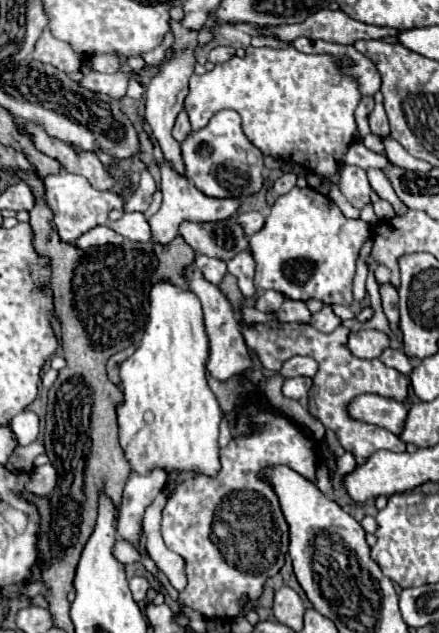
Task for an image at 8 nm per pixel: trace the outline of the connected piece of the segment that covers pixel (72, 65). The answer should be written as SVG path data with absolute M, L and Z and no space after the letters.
M45 29L41 39L37 41L33 59L41 61L41 63L49 63L49 65L57 67L59 71L67 71L67 73L79 71L79 67L83 63L83 61L79 61L79 57L75 57L75 53L71 53L71 45L51 37L49 29Z

